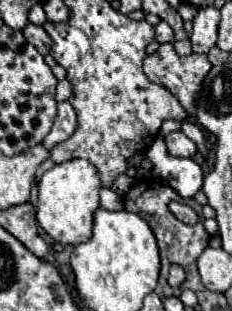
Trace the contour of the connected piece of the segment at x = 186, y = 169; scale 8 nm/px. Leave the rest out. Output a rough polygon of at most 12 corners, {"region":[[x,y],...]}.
{"region":[[159,135],[147,149],[151,175],[183,199],[203,185],[193,159],[167,153]]}

